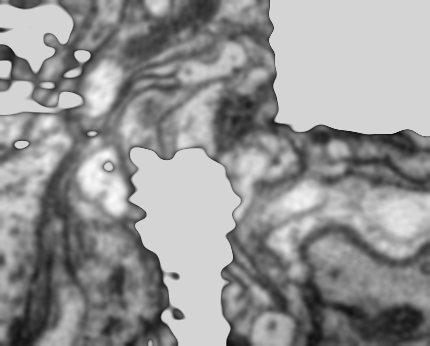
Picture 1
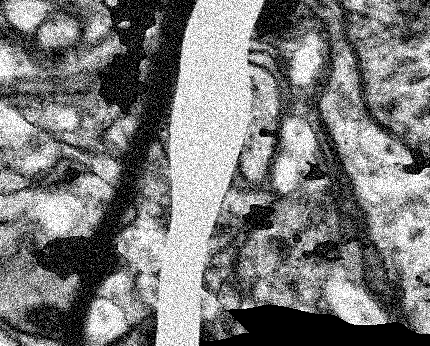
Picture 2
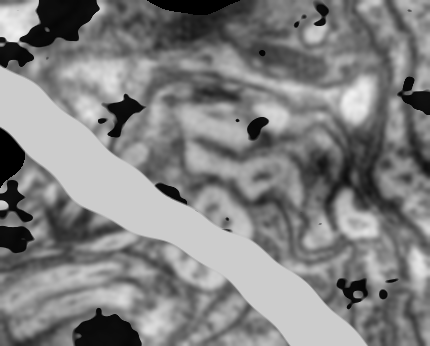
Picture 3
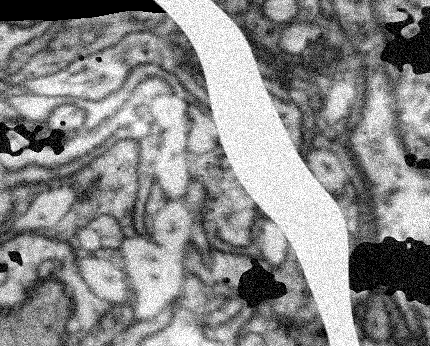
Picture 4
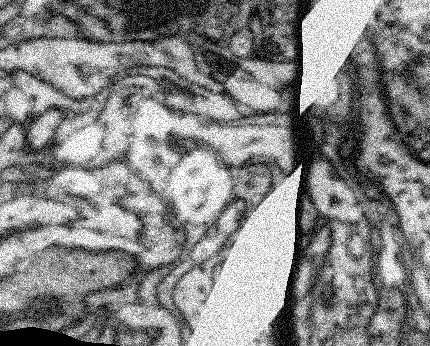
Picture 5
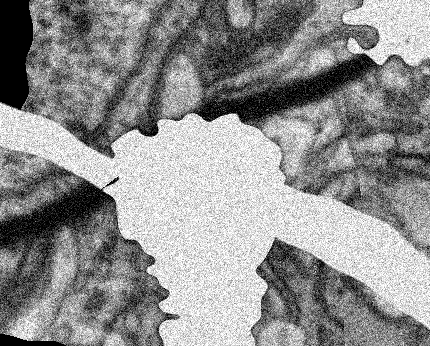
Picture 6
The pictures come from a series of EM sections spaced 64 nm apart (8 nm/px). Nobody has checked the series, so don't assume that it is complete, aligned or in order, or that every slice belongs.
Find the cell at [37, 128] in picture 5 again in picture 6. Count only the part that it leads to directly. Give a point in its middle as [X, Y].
[393, 76]

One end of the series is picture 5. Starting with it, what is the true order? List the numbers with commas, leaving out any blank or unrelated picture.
5, 3, 6, 1, 2, 4

